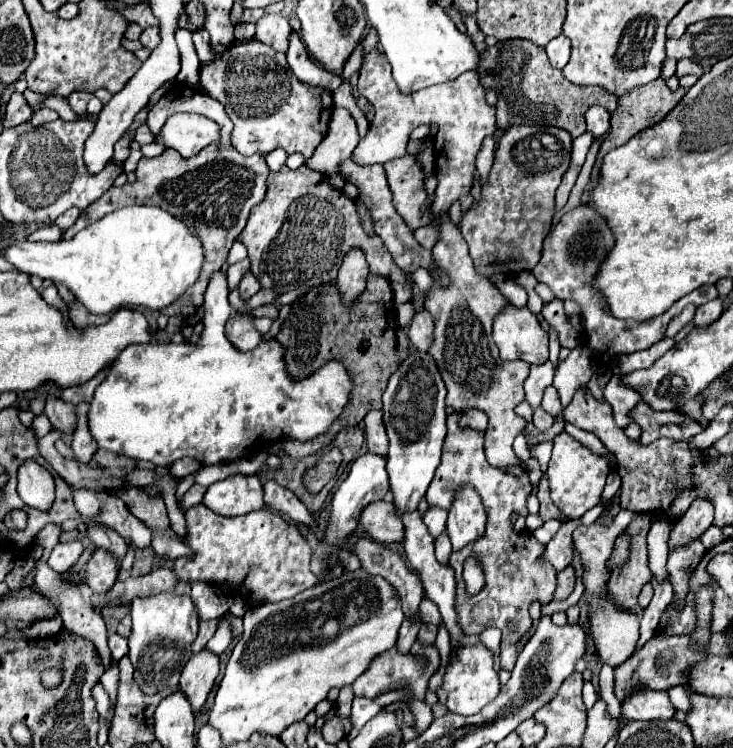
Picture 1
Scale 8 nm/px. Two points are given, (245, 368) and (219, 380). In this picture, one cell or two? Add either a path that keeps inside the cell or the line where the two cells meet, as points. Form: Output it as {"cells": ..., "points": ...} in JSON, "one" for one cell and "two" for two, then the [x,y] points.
{"cells":"one","points":[[232,374]]}

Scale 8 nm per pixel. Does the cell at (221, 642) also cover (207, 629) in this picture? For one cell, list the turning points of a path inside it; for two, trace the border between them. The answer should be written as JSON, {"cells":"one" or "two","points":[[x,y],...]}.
{"cells":"two","points":[[203,650],[203,647],[217,632],[222,620]]}

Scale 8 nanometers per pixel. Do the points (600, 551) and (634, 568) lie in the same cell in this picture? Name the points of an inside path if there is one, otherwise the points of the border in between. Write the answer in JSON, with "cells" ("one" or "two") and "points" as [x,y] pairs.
{"cells":"two","points":[[611,571],[609,588],[613,599],[623,607],[629,608],[640,618]]}

